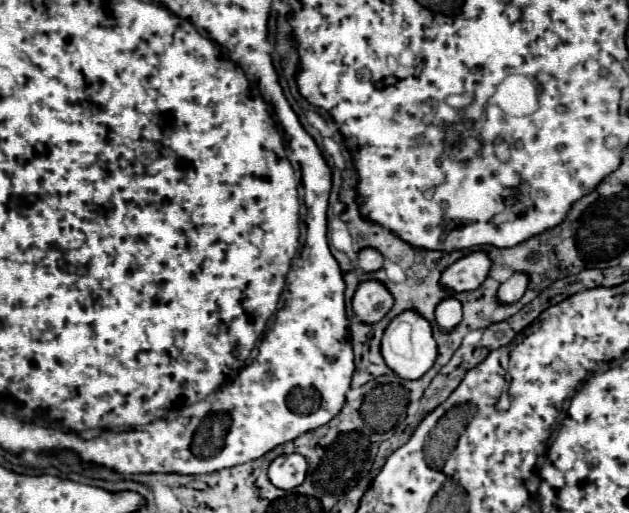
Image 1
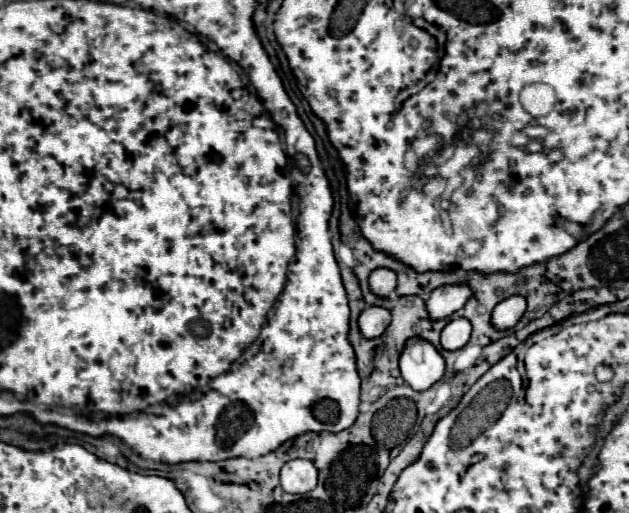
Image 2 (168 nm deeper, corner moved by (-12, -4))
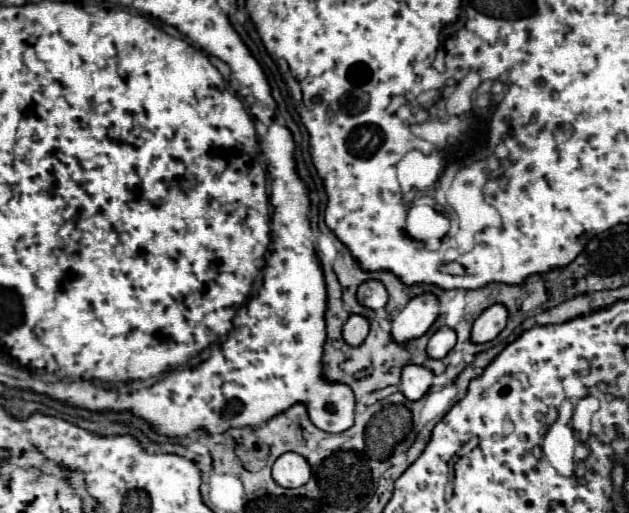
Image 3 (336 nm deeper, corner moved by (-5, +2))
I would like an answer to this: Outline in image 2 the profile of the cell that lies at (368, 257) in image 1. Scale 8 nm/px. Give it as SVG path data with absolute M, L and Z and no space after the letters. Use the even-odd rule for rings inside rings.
M376 269L370 275L370 291L378 297L388 297L396 289L396 273L390 269Z

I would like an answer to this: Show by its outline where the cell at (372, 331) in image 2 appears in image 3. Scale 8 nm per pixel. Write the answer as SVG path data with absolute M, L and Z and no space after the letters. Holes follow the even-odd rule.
M351 315L343 325L343 339L349 345L361 345L369 333L369 321L363 315Z

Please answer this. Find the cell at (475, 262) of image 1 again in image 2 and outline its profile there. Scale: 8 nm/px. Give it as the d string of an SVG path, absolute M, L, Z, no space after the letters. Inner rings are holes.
M446 285L434 289L426 297L426 311L430 319L446 319L454 311L458 311L470 297L470 289L466 285Z

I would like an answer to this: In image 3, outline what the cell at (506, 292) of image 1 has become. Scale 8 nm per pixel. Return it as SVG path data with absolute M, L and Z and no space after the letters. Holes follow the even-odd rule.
M495 303L491 305L489 309L485 309L473 323L473 341L475 343L485 343L485 341L491 341L495 339L503 329L505 329L505 323L507 323L507 309L505 305L501 303Z

